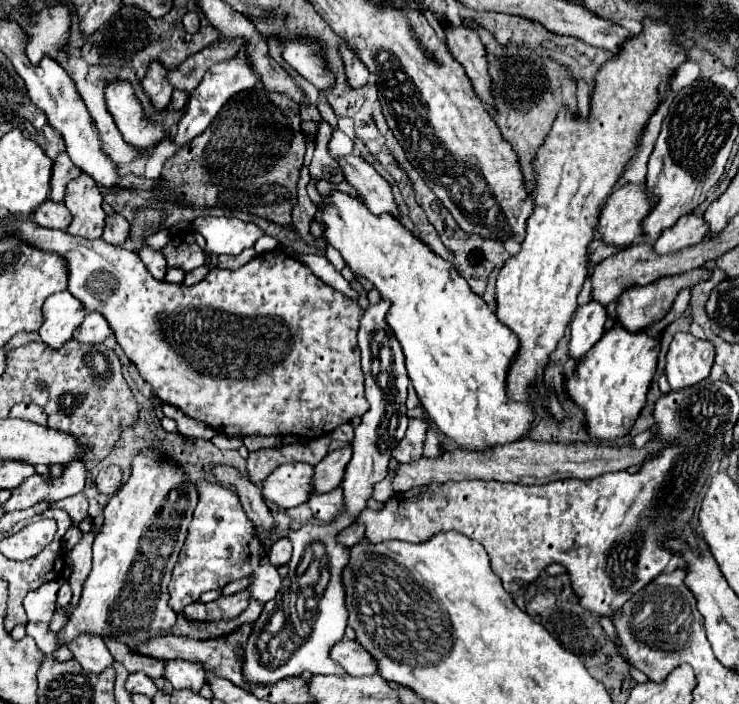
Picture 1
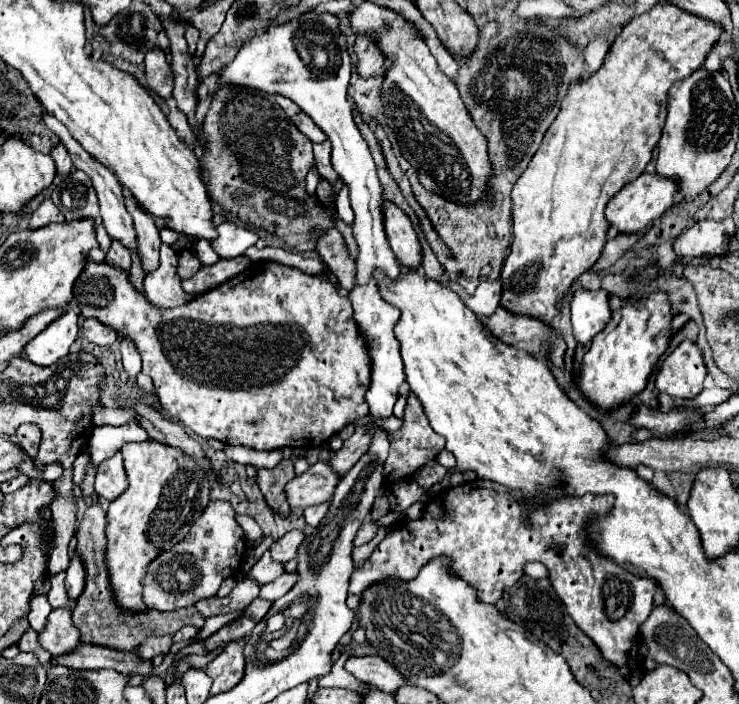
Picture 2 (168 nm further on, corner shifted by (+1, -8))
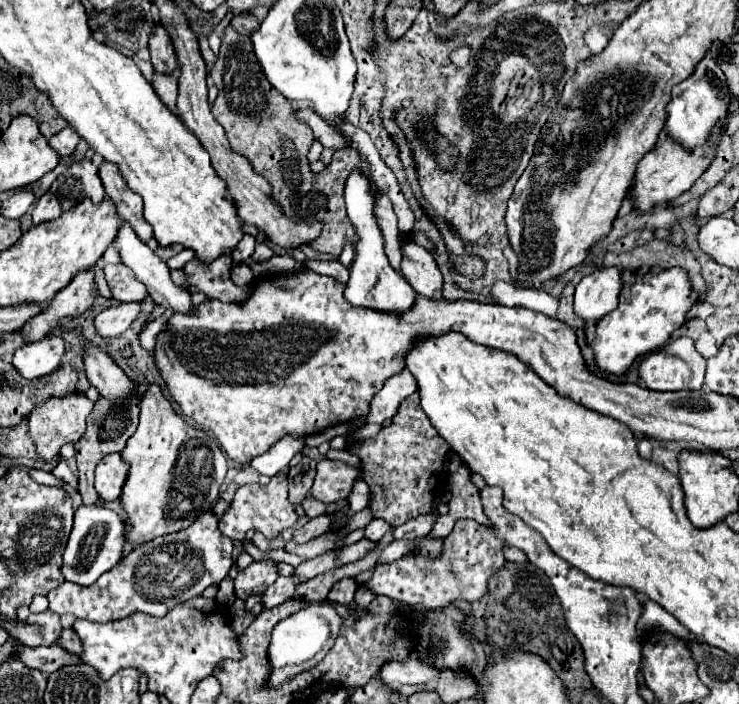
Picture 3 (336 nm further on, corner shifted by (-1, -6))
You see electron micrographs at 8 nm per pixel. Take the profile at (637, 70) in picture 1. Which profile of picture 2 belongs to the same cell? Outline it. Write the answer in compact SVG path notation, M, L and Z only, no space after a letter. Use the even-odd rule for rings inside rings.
M657 2L649 12L645 14L635 14L621 30L621 34L615 38L615 42L611 44L607 56L605 56L605 62L603 66L591 74L589 78L579 78L575 80L571 86L569 86L569 92L565 96L565 100L561 102L561 110L555 118L555 122L549 126L549 130L545 132L543 136L543 142L541 142L541 148L537 150L537 154L533 156L533 160L529 162L527 170L521 174L521 178L515 182L513 186L513 192L511 192L511 214L513 214L513 242L511 242L511 254L507 256L507 262L501 270L501 282L503 282L503 296L501 296L501 306L507 308L509 312L513 314L527 314L527 316L533 316L533 318L539 318L543 322L551 322L555 316L557 316L557 304L559 304L559 296L565 296L569 292L569 286L587 270L591 270L591 266L597 262L597 258L601 256L601 250L607 242L607 228L609 228L609 222L605 218L605 206L607 202L627 184L627 180L633 180L637 178L647 162L651 160L651 154L653 154L653 148L657 146L657 140L661 136L661 124L665 122L665 112L667 112L667 92L669 88L681 80L681 78L687 78L691 76L697 68L703 66L709 50L713 48L713 44L719 40L719 36L723 34L723 28L721 24L715 24L707 18L699 18L699 16L693 16L681 8L677 8L675 4L669 4L669 2Z

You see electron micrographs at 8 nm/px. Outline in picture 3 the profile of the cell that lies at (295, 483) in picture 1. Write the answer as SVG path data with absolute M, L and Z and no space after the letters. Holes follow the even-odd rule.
M325 458L317 464L317 476L309 494L325 504L345 500L357 476L359 476L359 470L347 466L345 462Z

